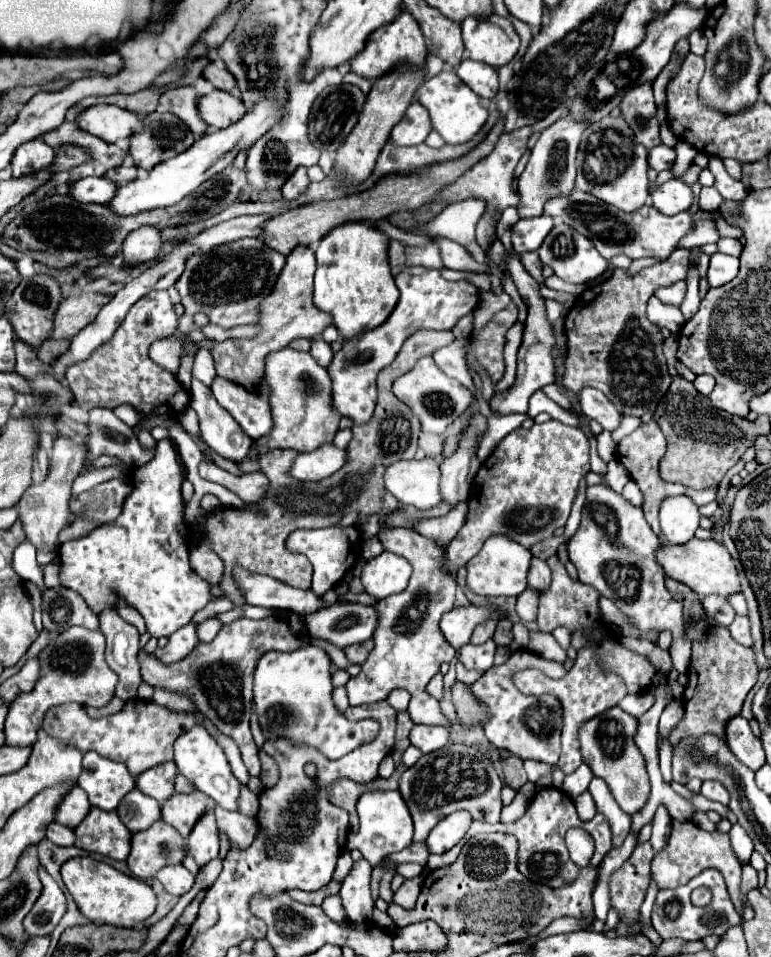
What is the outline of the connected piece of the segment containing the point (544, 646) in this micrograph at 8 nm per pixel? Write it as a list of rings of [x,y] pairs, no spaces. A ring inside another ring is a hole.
[[[530,632],[530,650],[546,660],[554,660],[560,664],[566,660],[566,652],[560,648],[560,644],[554,640],[552,634]]]

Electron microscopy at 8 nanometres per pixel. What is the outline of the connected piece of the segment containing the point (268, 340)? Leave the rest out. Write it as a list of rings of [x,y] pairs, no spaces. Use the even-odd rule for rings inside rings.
[[[298,248],[294,254],[286,258],[286,266],[282,268],[272,292],[262,300],[258,308],[258,326],[260,332],[254,338],[238,338],[238,340],[210,340],[212,342],[212,358],[216,364],[216,372],[220,378],[234,382],[250,392],[258,390],[264,376],[264,358],[270,352],[286,348],[294,338],[312,338],[322,334],[326,326],[330,326],[330,314],[322,314],[312,302],[312,278],[316,270],[316,258],[310,248]]]

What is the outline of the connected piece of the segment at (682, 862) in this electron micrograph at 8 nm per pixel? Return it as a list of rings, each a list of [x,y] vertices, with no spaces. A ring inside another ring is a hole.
[[[672,822],[672,834],[668,838],[668,844],[664,850],[660,850],[652,860],[652,878],[658,884],[660,890],[664,888],[678,888],[688,884],[694,876],[698,876],[706,868],[716,868],[722,872],[730,898],[738,912],[742,912],[740,902],[740,876],[742,876],[742,864],[736,858],[734,850],[730,850],[730,838],[724,832],[706,832],[698,828],[694,822]]]

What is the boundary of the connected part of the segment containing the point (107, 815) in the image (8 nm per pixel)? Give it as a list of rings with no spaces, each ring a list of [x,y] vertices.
[[[92,808],[74,832],[76,846],[86,852],[98,852],[114,860],[126,860],[130,854],[132,832],[120,822],[116,812]]]

